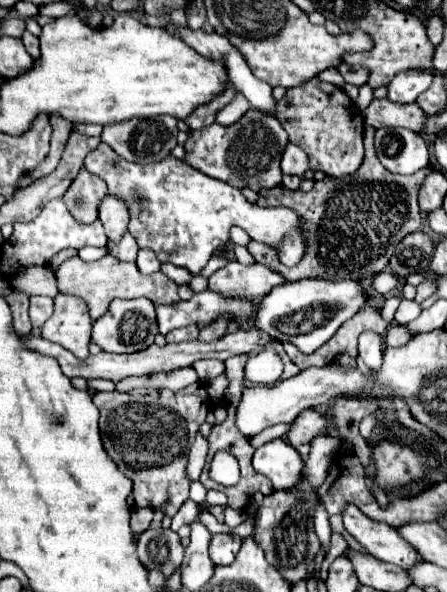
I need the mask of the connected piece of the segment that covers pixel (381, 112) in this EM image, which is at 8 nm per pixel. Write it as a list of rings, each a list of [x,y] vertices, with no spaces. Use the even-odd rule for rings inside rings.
[[[382,98],[382,100],[372,100],[372,104],[364,110],[364,122],[374,128],[402,126],[422,134],[426,124],[426,114],[424,116],[422,114],[424,112],[418,104],[394,104]]]

